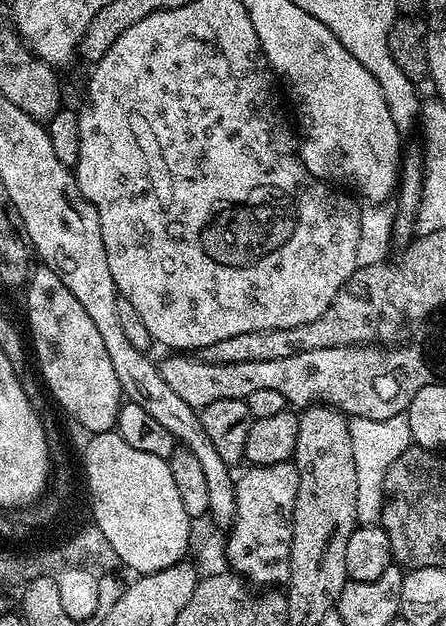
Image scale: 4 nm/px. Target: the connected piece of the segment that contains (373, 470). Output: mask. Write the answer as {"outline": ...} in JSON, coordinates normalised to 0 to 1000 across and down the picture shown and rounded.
{"outline":[[[910,658],[868,669],[791,666],[783,673],[785,704],[791,708],[794,743],[800,746],[800,826],[807,840],[839,840],[857,831],[865,797],[861,768],[881,736],[924,709]]]}

